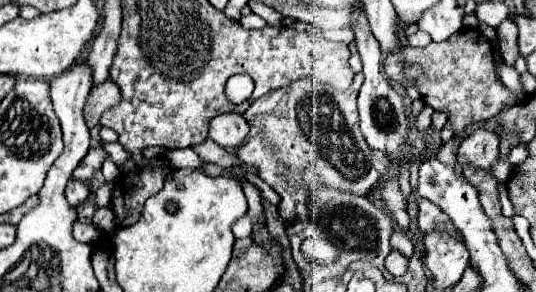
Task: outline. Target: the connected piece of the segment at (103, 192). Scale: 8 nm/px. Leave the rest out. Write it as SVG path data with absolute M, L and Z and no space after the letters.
M104 183L98 188L95 193L98 208L108 207L110 205L113 187L114 184L112 183Z

